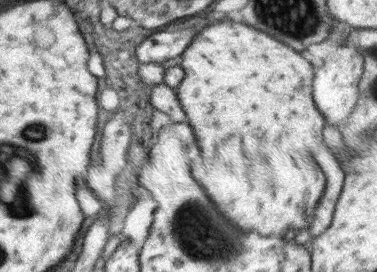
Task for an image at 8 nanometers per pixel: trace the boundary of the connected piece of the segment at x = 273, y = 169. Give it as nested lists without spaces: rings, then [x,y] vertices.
[[[228,20],[228,22],[218,22],[218,24],[212,24],[212,26],[208,26],[208,28],[204,28],[204,30],[202,30],[202,32],[198,32],[198,33],[197,33],[197,34],[198,34],[198,36],[196,36],[196,38],[194,38],[194,40],[192,40],[192,42],[190,42],[190,44],[189,44],[189,45],[188,45],[188,46],[187,46],[187,47],[186,47],[186,50],[185,50],[185,51],[184,51],[184,52],[183,52],[183,53],[182,53],[182,54],[181,54],[181,57],[182,57],[182,63],[181,63],[181,64],[180,64],[180,67],[182,67],[182,69],[184,69],[184,76],[183,76],[183,79],[182,79],[182,81],[180,81],[180,85],[178,85],[178,88],[177,88],[177,97],[178,97],[178,100],[179,100],[179,101],[180,101],[180,104],[181,104],[181,106],[182,106],[182,108],[183,108],[183,111],[184,111],[184,112],[185,112],[185,114],[186,114],[186,118],[188,118],[188,122],[192,122],[192,124],[190,124],[190,126],[192,126],[192,130],[194,130],[194,134],[196,134],[196,141],[197,141],[197,146],[198,146],[198,147],[199,147],[199,149],[200,149],[200,150],[199,150],[199,152],[200,152],[200,161],[197,161],[197,162],[192,162],[192,164],[191,164],[191,165],[190,165],[190,171],[191,171],[191,176],[192,176],[192,178],[194,178],[194,180],[196,180],[196,181],[197,181],[197,182],[198,182],[198,183],[200,183],[200,185],[202,185],[202,187],[203,187],[203,188],[204,188],[204,189],[205,189],[205,192],[206,192],[206,194],[207,194],[207,196],[208,196],[208,199],[209,199],[209,200],[210,200],[210,201],[211,201],[211,202],[212,202],[212,203],[213,203],[213,204],[214,204],[214,207],[215,207],[215,208],[216,208],[216,209],[217,209],[217,210],[218,210],[218,213],[219,213],[219,214],[220,214],[220,215],[222,215],[222,216],[224,216],[224,218],[226,218],[226,220],[228,220],[228,222],[230,222],[230,224],[232,224],[232,226],[234,226],[234,228],[244,228],[244,230],[242,230],[242,232],[254,232],[254,233],[255,233],[255,234],[258,234],[258,235],[262,235],[262,236],[270,236],[270,235],[283,235],[283,234],[284,234],[284,233],[286,233],[286,231],[287,231],[287,230],[296,230],[296,231],[297,231],[297,232],[299,232],[299,231],[300,231],[300,230],[304,230],[304,228],[309,228],[309,226],[310,226],[310,222],[312,222],[312,216],[314,216],[314,212],[315,212],[315,211],[316,211],[316,208],[317,208],[317,207],[318,207],[318,206],[319,206],[319,203],[320,203],[320,200],[321,200],[321,199],[322,199],[322,196],[323,196],[323,195],[322,195],[322,194],[323,194],[323,192],[324,192],[324,189],[326,189],[326,178],[325,178],[325,175],[324,175],[324,172],[322,172],[322,170],[321,170],[321,169],[320,169],[320,168],[319,168],[319,165],[318,165],[318,164],[317,164],[317,163],[316,163],[316,160],[314,160],[314,154],[312,154],[312,152],[314,152],[314,150],[318,150],[318,148],[320,148],[320,144],[323,144],[323,134],[322,134],[322,131],[323,131],[323,130],[324,130],[324,126],[325,126],[325,125],[326,125],[326,124],[327,124],[327,122],[326,122],[326,119],[325,119],[325,116],[322,116],[322,114],[320,114],[320,110],[318,110],[318,108],[316,108],[316,106],[314,106],[314,100],[312,100],[312,76],[314,76],[314,70],[312,70],[312,66],[310,66],[310,62],[308,62],[308,60],[304,60],[304,58],[302,58],[302,56],[300,56],[300,54],[298,54],[298,52],[296,52],[296,50],[292,50],[292,48],[290,48],[290,46],[286,46],[286,44],[282,44],[282,42],[278,42],[278,40],[274,40],[274,38],[270,38],[270,36],[268,36],[268,34],[264,34],[264,32],[260,32],[260,30],[256,30],[256,28],[252,28],[252,26],[246,26],[246,24],[238,24],[238,22],[241,22],[241,21],[238,21],[238,20],[236,20],[236,22],[230,22],[230,20]]]

